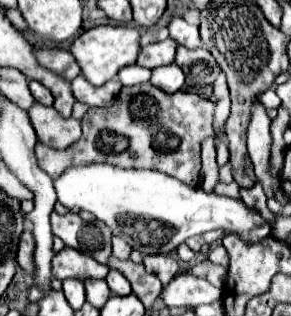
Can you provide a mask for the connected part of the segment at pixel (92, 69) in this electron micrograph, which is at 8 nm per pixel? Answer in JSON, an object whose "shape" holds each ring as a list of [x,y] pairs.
{"shape":[[[100,25],[100,27],[88,29],[80,37],[76,37],[72,47],[70,47],[70,53],[78,61],[82,77],[86,77],[86,81],[92,83],[94,87],[100,87],[106,81],[110,81],[112,77],[116,77],[116,73],[122,67],[136,63],[136,57],[138,57],[138,51],[140,51],[138,39],[140,39],[140,33],[134,27],[128,27],[128,25]]]}

